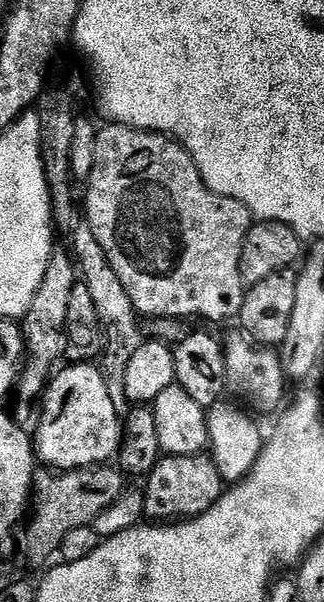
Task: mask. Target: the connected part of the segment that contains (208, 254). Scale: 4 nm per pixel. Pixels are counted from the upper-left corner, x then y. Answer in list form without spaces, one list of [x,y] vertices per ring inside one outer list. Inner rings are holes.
[[[105,123],[96,130],[93,138],[95,147],[94,163],[91,167],[91,175],[85,189],[85,209],[83,205],[83,217],[91,227],[95,239],[99,239],[99,247],[107,255],[115,275],[119,275],[119,283],[123,283],[123,291],[131,299],[133,308],[142,318],[145,317],[202,317],[205,321],[229,321],[240,314],[245,298],[246,284],[241,277],[241,256],[243,255],[243,243],[247,239],[249,229],[255,224],[252,211],[243,203],[239,203],[230,197],[219,195],[203,183],[203,175],[199,175],[199,167],[191,159],[191,155],[178,141],[167,137],[163,133],[150,133],[148,129],[132,129],[126,125]]]

